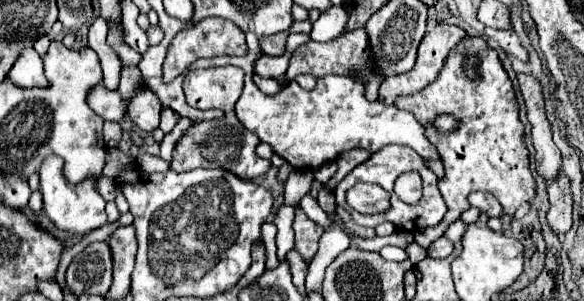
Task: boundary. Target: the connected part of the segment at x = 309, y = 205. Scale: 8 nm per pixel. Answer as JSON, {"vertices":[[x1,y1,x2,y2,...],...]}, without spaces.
{"vertices":[[305,195,303,199,301,199,301,209,317,223,317,225,321,225,323,229,327,229,329,227,329,217,325,215,325,211,317,205,317,201,311,197,311,195]]}

